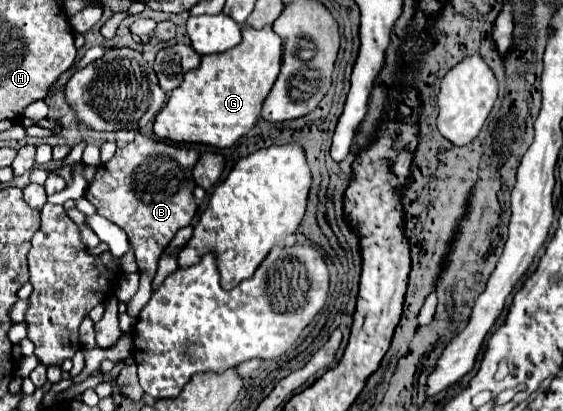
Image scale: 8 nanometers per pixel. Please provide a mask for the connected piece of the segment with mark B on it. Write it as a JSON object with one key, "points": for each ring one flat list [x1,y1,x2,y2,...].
{"points":[[136,135,132,143,128,143,124,149,118,149,108,163,98,167,96,179,84,193,84,197,96,207,98,215,124,229,134,245,140,269,140,289,128,303,130,317,136,317,146,305,146,299,152,295,152,281,156,277,160,255,170,245,176,231,184,225,190,225,198,211,194,201,196,183,192,177,198,157,200,155,194,149,156,141,146,135]]}

